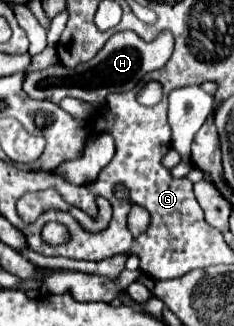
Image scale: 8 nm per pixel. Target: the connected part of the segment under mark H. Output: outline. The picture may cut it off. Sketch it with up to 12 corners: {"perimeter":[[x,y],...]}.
{"perimeter":[[167,31],[145,43],[115,33],[97,61],[29,73],[33,99],[101,105],[137,87],[173,53]]}

